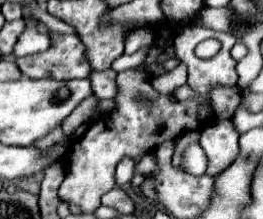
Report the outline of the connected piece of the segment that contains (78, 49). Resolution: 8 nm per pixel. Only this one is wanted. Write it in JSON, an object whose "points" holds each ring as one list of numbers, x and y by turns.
{"points":[[49,28,43,32,49,34,51,46,41,54,31,54,17,58,17,66,23,76,29,78,57,78,57,80,71,80,71,78,87,78,91,66,85,58,85,48,75,34,57,34]]}

